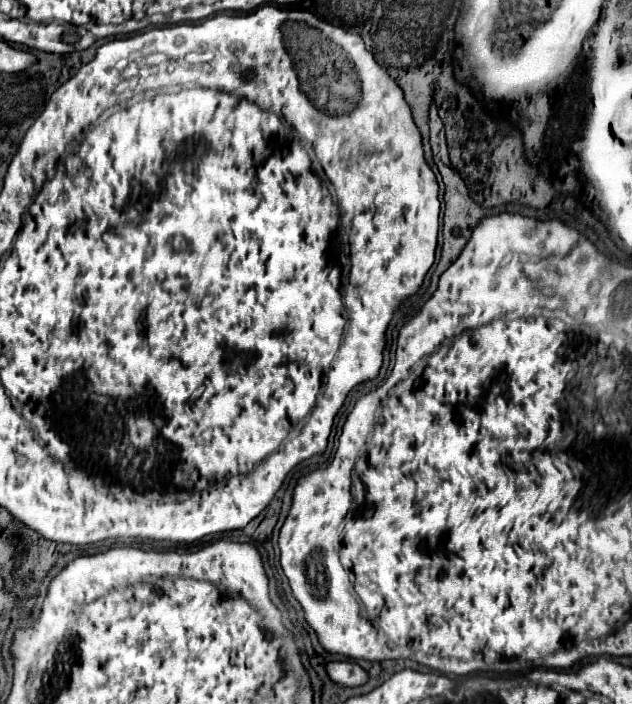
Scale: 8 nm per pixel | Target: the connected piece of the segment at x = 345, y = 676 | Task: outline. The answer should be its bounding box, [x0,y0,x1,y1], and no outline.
[326,662,368,686]

